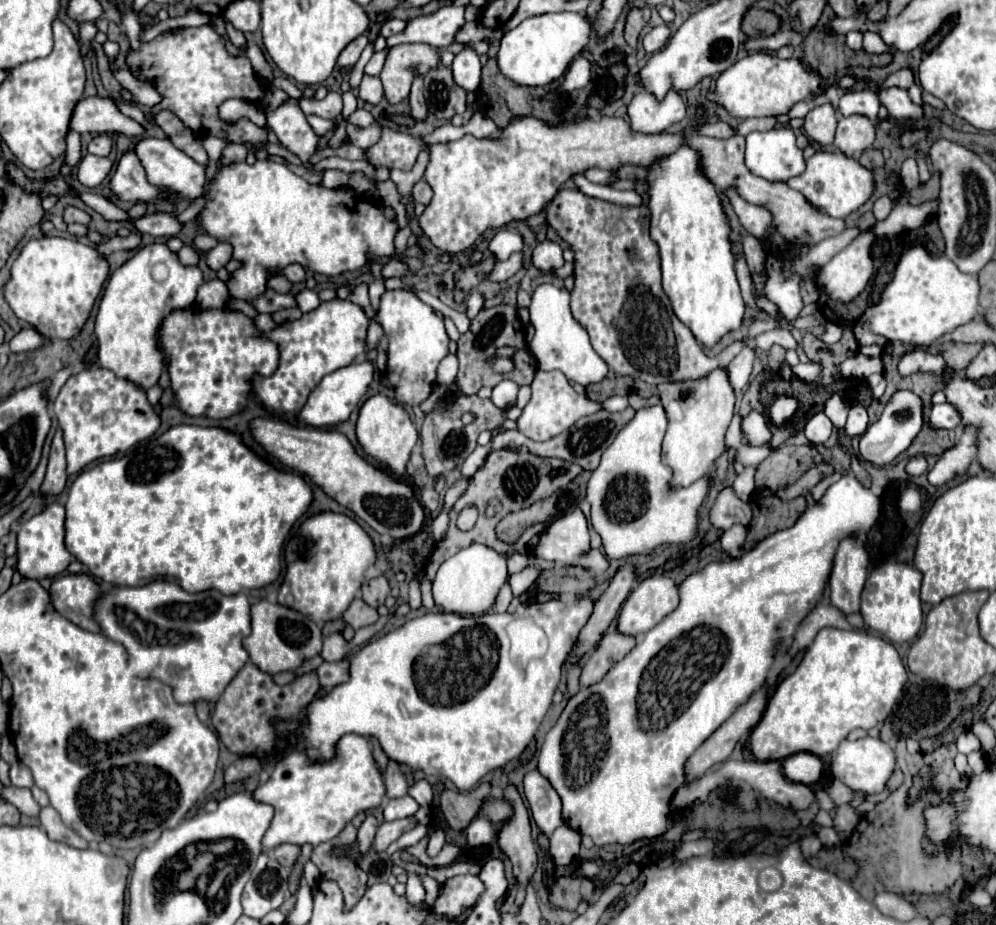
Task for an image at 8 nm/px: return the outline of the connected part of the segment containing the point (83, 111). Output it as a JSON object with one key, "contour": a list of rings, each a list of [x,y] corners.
{"contour":[[[82,98],[72,114],[70,128],[76,132],[90,134],[126,134],[126,136],[144,136],[146,130],[142,124],[124,116],[118,104],[112,98]]]}

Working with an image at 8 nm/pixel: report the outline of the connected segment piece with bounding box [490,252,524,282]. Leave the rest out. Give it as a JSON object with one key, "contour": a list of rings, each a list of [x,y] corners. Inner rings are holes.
{"contour":[[[514,252],[508,260],[502,260],[502,262],[496,262],[492,274],[490,274],[490,280],[494,282],[506,282],[510,276],[514,276],[524,264],[524,254],[522,252]]]}

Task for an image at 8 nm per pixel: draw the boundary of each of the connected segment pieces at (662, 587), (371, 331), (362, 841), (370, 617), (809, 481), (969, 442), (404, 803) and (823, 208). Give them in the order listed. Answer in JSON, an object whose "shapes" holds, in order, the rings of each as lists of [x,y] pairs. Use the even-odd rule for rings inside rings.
{"shapes":[[[[665,574],[644,578],[622,604],[618,630],[630,636],[642,636],[678,606],[678,584]]],[[[371,319],[368,327],[368,331],[367,331],[367,338],[366,338],[367,351],[373,349],[378,345],[383,334],[384,332],[382,327],[373,319]]],[[[368,814],[366,820],[362,822],[362,826],[358,828],[358,848],[360,848],[360,852],[366,852],[370,848],[376,830],[378,830],[378,818]]],[[[356,598],[356,600],[350,604],[350,608],[344,612],[344,622],[346,622],[348,626],[352,626],[354,630],[358,630],[358,628],[362,628],[362,626],[368,626],[368,624],[372,624],[372,622],[376,622],[376,620],[378,620],[376,608],[368,606],[362,598]]],[[[820,464],[820,466],[814,466],[810,468],[800,480],[796,480],[796,484],[790,484],[788,488],[782,488],[780,492],[776,492],[776,496],[780,496],[782,500],[792,500],[796,496],[802,496],[802,494],[810,494],[810,490],[824,478],[830,474],[830,466],[828,464]]],[[[964,428],[958,434],[958,442],[954,448],[946,450],[940,458],[938,464],[932,468],[932,472],[928,474],[930,484],[946,484],[948,480],[952,480],[956,474],[962,474],[968,470],[970,462],[976,456],[976,430],[974,428]]],[[[402,796],[386,802],[384,808],[384,820],[398,820],[398,818],[408,818],[414,816],[418,810],[418,802],[412,796]]],[[[816,152],[812,158],[806,160],[806,170],[800,176],[788,180],[788,186],[804,194],[804,198],[814,208],[820,208],[820,212],[832,218],[846,218],[870,198],[874,180],[872,172],[862,168],[854,158],[848,158],[840,152]]]]}

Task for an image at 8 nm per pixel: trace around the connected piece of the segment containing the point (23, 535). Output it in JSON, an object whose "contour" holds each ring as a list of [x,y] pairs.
{"contour":[[[52,502],[40,514],[36,514],[28,522],[20,524],[20,530],[18,530],[18,570],[22,576],[42,580],[46,576],[56,576],[66,570],[66,566],[72,560],[72,554],[66,550],[66,544],[64,544],[64,536],[66,536],[64,518],[66,518],[64,506],[58,502]]]}

